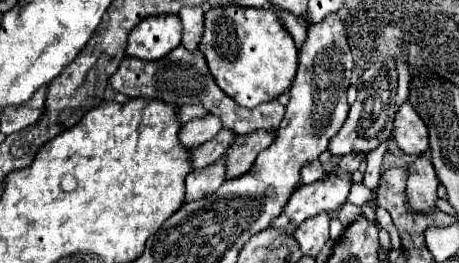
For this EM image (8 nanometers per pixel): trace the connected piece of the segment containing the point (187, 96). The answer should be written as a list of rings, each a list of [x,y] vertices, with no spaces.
[[[177,46],[165,58],[159,58],[155,62],[127,56],[121,62],[119,70],[111,76],[111,84],[117,92],[127,94],[129,98],[153,98],[153,100],[161,100],[167,104],[175,104],[175,106],[185,106],[189,102],[201,104],[209,110],[209,114],[221,118],[223,128],[229,128],[235,134],[235,138],[251,134],[255,130],[275,132],[281,118],[285,116],[285,106],[281,106],[277,100],[267,102],[265,106],[257,106],[257,110],[245,110],[243,106],[237,106],[237,102],[233,102],[217,86],[213,74],[209,72],[209,66],[207,66],[203,52],[201,50],[189,52],[183,46]]]

